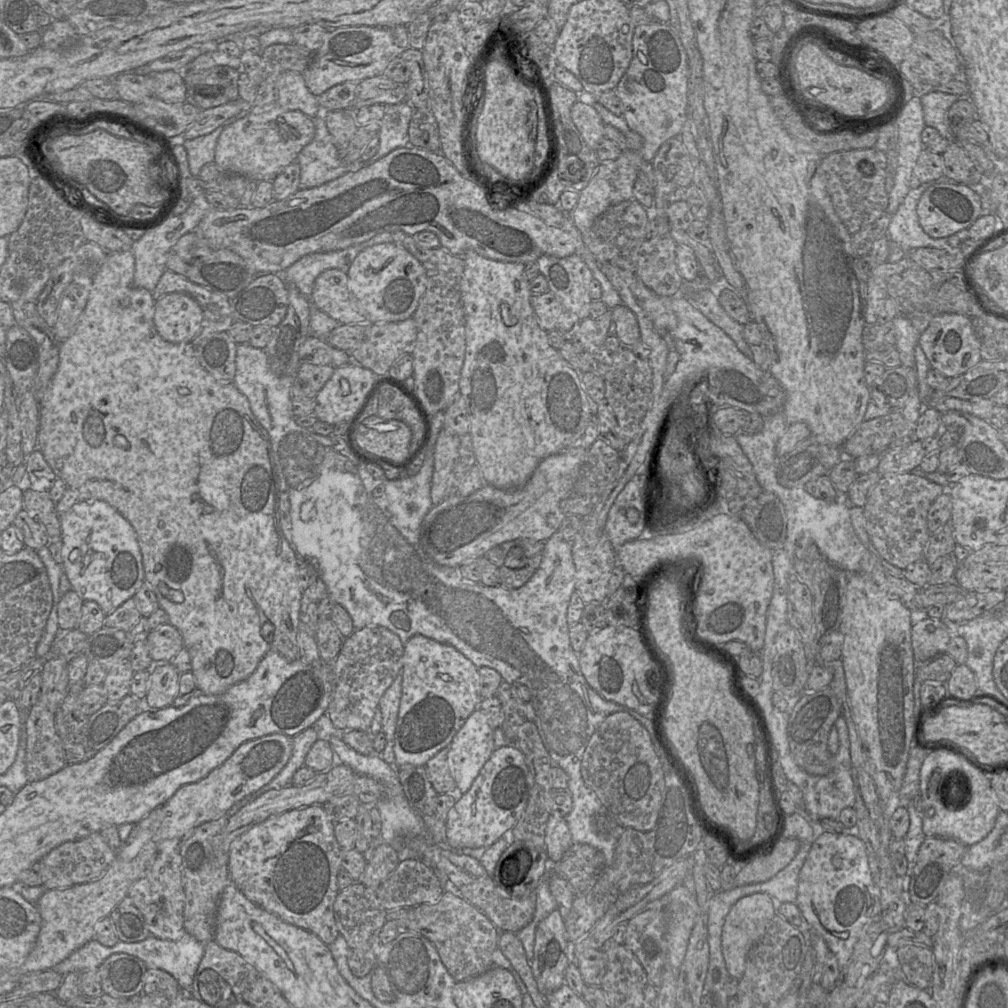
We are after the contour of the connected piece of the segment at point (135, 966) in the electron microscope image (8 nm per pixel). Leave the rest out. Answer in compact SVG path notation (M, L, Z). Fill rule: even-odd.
M119 953L99 967L103 993L113 998L133 998L143 993L148 968L138 957Z

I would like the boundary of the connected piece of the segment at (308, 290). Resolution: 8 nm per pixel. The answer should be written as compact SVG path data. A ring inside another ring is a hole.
M382 232L365 242L343 250L307 254L280 275L286 283L297 287L301 294L311 302L313 285L319 274L333 268L347 273L351 263L361 251L370 246L388 242L394 242L393 235L390 232Z

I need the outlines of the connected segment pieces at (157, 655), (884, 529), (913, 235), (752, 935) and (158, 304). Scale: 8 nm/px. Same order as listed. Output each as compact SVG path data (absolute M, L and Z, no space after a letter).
M169 622L151 630L146 641L154 663L171 662L184 647L181 632Z
M912 472L881 476L868 493L863 511L868 536L885 560L904 570L908 565L924 559L931 536L927 528L928 510L945 489Z
M924 183L917 188L910 189L896 213L891 216L887 229L888 239L898 244L907 254L909 251L923 247L938 249L959 247L969 237L968 229L945 238L932 238L924 232L919 224L917 204L921 195L932 184L934 183Z
M753 893L738 899L726 915L722 928L722 954L728 973L737 979L742 978L746 957L752 946L764 935L768 924L777 914L777 902L766 893Z
M168 293L155 301L154 323L160 336L168 342L191 342L202 320L201 306L186 293Z

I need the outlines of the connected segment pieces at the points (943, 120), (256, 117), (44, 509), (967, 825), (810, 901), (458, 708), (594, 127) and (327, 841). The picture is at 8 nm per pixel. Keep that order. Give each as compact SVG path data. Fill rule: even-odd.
M938 91L920 95L926 126L935 128L940 136L947 139L950 143L955 140L947 127L947 111L959 98L957 95Z
M277 105L251 108L244 118L226 127L218 138L214 162L233 173L254 181L272 181L315 135L313 119L299 110L286 110Z
M29 489L23 493L23 509L33 519L40 522L49 537L61 535L59 514L56 511L56 503L49 497L48 492Z
M938 750L930 752L919 771L919 794L925 801L922 830L925 837L953 839L971 846L984 839L995 825L1000 808L990 785L990 776L984 775L967 760L953 753Z
M818 832L799 873L796 904L811 930L824 939L839 966L843 968L851 958L862 931L876 920L881 912L879 890L869 868L863 841L851 834Z
M422 635L411 637L404 645L401 659L402 690L394 733L394 767L404 764L425 766L441 749L448 747L453 737L480 700L478 668L460 651Z
M576 101L570 110L571 119L586 144L596 150L604 138L603 121L592 105Z
M320 804L288 810L281 814L270 816L263 822L253 826L239 837L234 839L229 848L229 871L231 880L249 900L267 912L274 914L281 920L310 931L328 946L339 935L339 931L334 920L333 904L339 892L337 885L337 873L341 868L341 848L334 836L334 823L335 822L329 818L323 806Z

